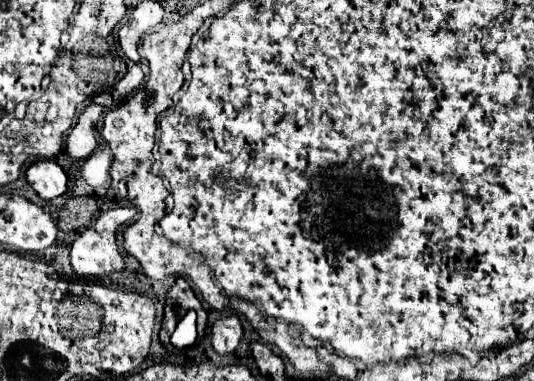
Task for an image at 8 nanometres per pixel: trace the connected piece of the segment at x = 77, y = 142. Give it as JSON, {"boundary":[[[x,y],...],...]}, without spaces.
{"boundary":[[[89,104],[85,108],[85,112],[79,116],[77,126],[69,132],[69,138],[67,138],[67,154],[73,160],[83,160],[83,158],[91,156],[91,152],[95,150],[95,146],[97,146],[97,140],[95,140],[95,124],[97,124],[101,112],[103,112],[103,106]]]}

